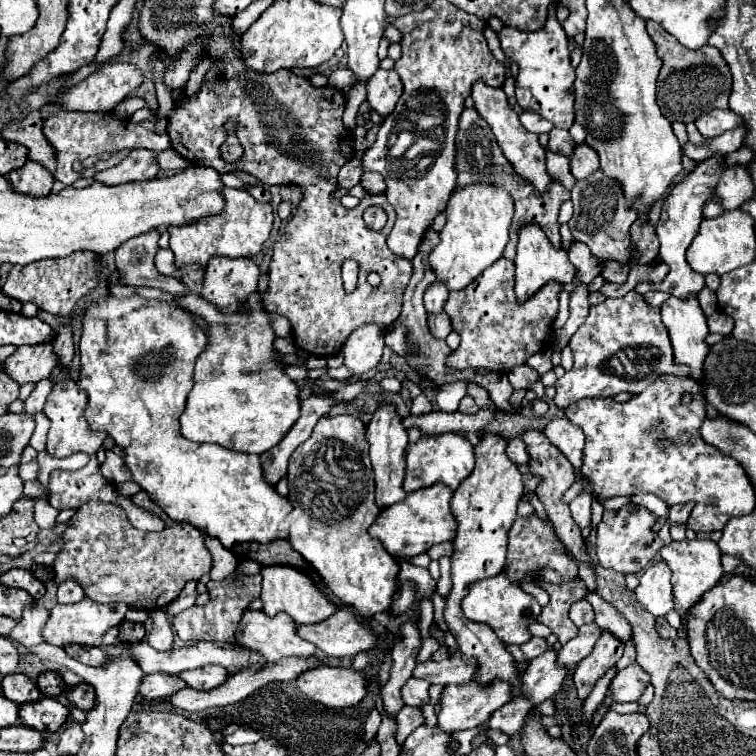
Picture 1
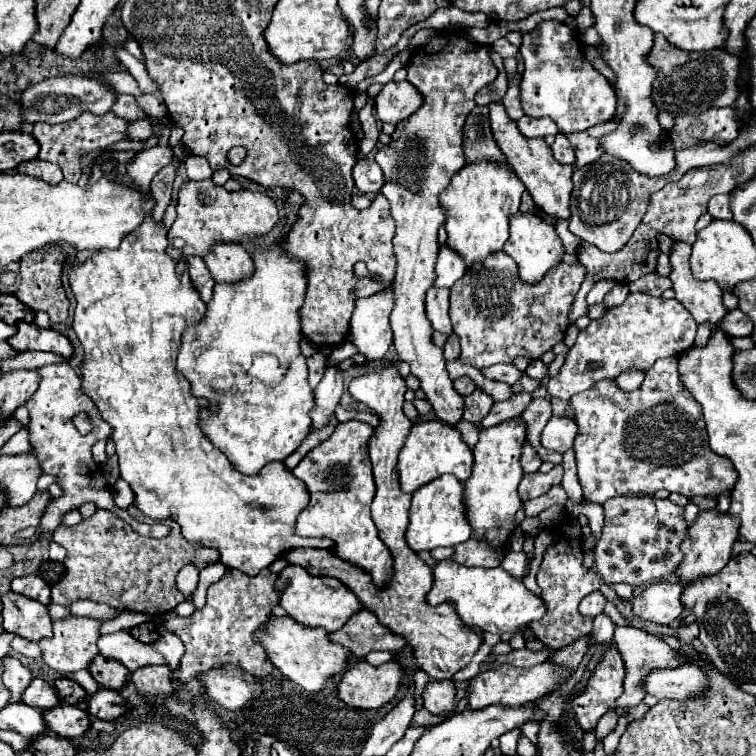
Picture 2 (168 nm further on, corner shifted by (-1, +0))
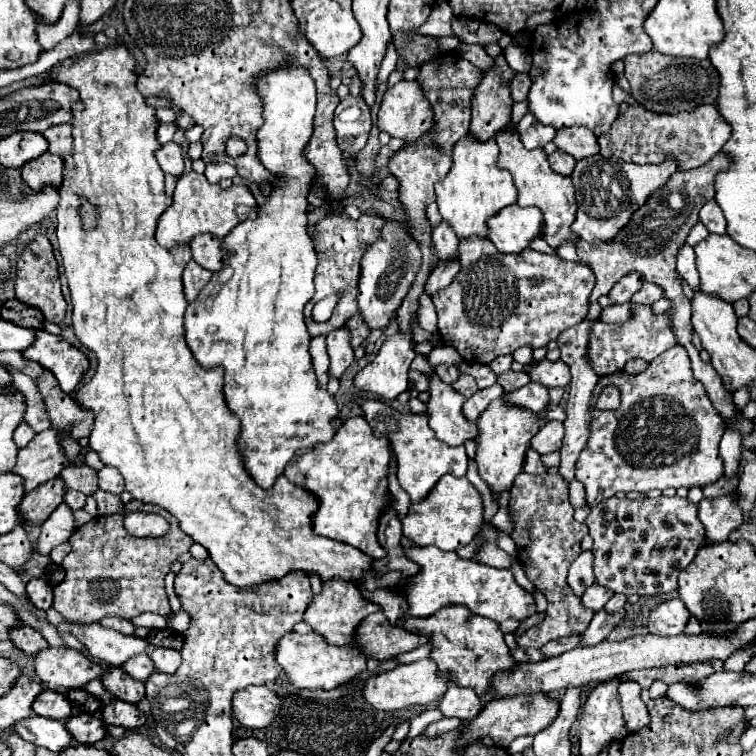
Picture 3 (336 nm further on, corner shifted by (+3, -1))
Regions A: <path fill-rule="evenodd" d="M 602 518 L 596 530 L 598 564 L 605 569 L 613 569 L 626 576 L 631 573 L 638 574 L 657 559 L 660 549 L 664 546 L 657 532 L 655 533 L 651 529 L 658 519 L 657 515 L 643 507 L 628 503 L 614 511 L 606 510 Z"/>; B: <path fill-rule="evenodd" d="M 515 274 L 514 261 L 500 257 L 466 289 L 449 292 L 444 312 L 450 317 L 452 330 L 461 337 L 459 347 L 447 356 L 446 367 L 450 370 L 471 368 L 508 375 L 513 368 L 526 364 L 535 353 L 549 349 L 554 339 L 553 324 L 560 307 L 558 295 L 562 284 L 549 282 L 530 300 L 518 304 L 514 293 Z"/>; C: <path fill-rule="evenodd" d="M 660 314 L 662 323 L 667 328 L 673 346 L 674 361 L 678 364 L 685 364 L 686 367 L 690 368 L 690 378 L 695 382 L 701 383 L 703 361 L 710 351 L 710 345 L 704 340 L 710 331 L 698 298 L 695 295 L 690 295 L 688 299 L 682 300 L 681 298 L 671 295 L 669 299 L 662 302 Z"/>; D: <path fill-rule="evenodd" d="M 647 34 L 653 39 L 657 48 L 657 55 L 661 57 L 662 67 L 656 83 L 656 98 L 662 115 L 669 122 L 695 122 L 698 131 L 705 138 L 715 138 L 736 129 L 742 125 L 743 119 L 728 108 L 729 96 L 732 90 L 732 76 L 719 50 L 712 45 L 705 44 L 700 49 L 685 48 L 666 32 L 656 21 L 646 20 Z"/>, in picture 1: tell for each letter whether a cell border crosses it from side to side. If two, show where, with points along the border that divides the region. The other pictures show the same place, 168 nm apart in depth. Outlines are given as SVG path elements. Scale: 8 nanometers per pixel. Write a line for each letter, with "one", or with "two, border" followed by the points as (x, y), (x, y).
A: one
B: one
C: one
D: two, border (728, 108), (713, 108), (706, 111), (696, 122)

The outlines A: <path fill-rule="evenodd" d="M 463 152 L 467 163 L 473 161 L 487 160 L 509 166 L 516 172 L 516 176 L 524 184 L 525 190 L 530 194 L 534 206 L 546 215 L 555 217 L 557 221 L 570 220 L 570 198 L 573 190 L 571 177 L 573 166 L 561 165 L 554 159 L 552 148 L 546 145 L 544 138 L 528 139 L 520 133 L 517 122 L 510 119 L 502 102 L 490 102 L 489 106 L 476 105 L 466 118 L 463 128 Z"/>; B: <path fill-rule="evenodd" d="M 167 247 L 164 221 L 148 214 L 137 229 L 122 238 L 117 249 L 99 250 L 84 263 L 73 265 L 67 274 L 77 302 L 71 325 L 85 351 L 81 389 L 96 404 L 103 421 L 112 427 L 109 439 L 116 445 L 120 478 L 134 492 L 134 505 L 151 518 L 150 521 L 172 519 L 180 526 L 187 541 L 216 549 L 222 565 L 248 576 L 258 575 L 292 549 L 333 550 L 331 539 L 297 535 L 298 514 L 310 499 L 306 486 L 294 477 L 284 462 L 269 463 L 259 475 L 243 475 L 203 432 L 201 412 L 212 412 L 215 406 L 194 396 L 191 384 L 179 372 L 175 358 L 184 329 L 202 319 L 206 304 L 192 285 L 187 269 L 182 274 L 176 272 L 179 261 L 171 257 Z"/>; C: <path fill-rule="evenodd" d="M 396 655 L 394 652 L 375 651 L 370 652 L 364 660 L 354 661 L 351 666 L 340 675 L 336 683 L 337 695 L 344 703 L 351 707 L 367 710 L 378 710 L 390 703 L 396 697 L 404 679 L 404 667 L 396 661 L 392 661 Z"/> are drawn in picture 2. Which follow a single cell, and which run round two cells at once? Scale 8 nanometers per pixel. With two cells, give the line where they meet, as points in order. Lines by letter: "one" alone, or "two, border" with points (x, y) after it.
A: two, border (489, 106), (490, 130), (508, 164)
B: one
C: two, border (364, 660), (374, 666), (391, 661)

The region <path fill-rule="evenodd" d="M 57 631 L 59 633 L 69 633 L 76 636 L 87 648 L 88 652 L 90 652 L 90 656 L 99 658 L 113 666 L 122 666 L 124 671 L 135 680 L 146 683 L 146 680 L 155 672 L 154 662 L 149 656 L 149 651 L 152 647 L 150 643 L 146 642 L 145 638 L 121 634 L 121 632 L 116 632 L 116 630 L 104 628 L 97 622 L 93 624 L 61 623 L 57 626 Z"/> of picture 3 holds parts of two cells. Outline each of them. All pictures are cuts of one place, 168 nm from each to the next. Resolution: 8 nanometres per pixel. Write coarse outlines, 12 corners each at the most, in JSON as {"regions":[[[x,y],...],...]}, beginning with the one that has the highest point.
{"regions":[[[61,623],[90,656],[113,666],[149,654],[145,638],[93,624]],[[149,654],[130,658],[122,668],[143,683],[155,672]]]}

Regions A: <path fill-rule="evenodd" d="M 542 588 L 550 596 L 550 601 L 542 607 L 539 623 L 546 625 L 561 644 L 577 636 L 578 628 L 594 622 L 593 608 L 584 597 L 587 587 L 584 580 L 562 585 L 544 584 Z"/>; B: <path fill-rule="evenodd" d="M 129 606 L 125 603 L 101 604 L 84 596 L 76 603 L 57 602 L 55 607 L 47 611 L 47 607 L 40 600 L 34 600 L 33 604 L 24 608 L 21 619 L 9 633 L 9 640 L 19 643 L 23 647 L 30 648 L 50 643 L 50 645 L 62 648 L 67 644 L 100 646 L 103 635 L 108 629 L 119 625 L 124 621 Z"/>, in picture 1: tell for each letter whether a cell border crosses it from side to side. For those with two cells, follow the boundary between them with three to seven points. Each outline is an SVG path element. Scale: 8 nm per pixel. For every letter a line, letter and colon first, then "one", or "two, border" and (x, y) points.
A: two, border (583, 599), (577, 600), (568, 609), (567, 614), (578, 627)
B: two, border (50, 611), (41, 630), (41, 635), (46, 641)

